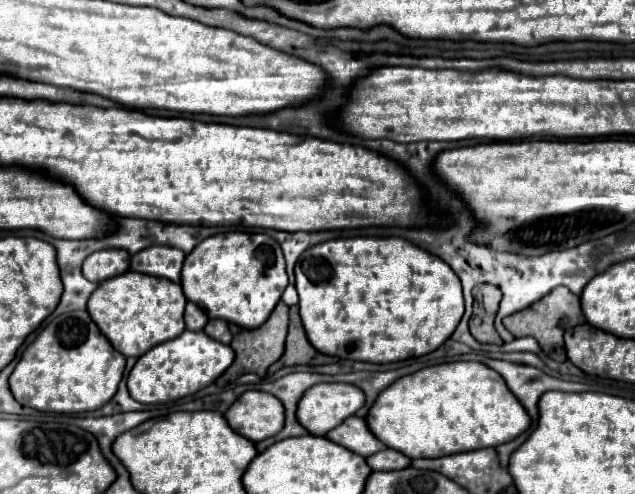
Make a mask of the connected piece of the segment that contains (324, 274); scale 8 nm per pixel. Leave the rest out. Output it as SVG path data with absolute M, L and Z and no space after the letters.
M339 238L339 240L329 240L319 246L313 246L311 250L305 250L301 254L301 258L295 266L295 288L299 292L299 310L301 310L301 320L303 320L307 338L319 352L329 354L329 356L349 358L349 360L373 362L373 364L401 362L401 360L417 358L417 356L437 350L455 332L455 328L465 312L461 282L455 276L455 272L441 258L431 258L431 254L427 254L425 250L419 250L419 246L411 244L405 238Z

